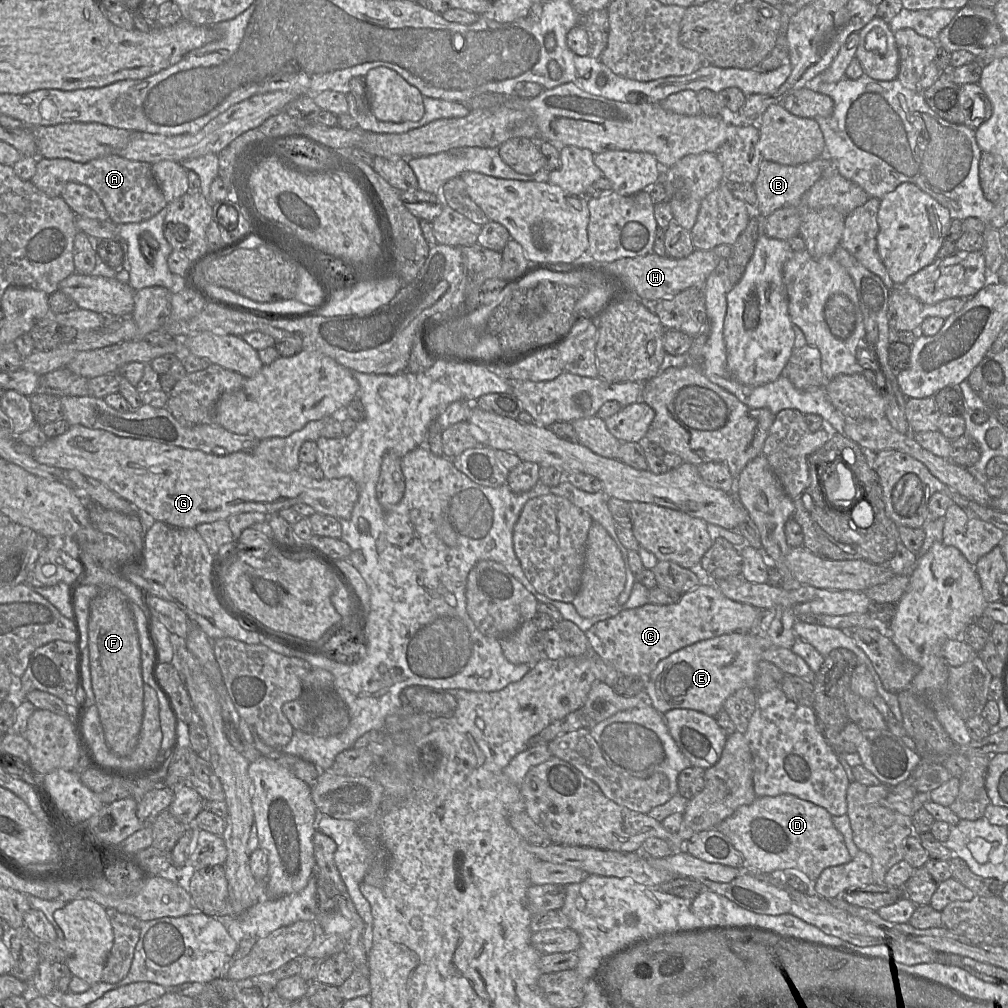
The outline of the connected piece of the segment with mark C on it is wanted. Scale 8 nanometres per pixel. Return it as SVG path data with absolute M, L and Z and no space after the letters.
M706 579L672 604L646 603L623 610L591 626L585 636L598 656L620 675L648 678L660 660L686 646L724 634L763 629L762 610L727 598L713 582Z

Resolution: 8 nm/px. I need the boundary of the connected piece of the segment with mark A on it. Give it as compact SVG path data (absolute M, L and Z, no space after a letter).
M108 155L86 163L63 158L39 158L30 182L49 197L60 196L69 182L86 185L97 193L109 219L116 224L148 220L168 204L153 176L151 164L129 160L119 155Z

